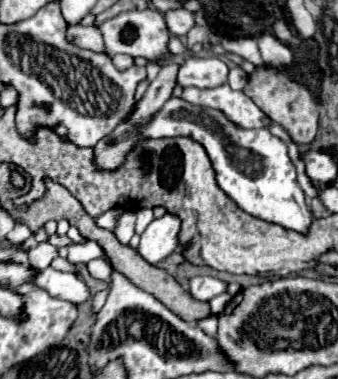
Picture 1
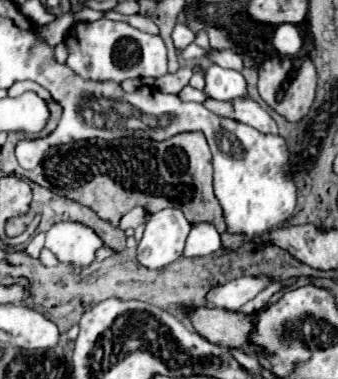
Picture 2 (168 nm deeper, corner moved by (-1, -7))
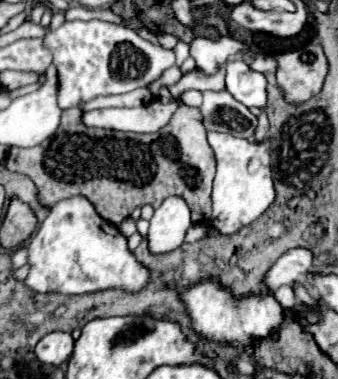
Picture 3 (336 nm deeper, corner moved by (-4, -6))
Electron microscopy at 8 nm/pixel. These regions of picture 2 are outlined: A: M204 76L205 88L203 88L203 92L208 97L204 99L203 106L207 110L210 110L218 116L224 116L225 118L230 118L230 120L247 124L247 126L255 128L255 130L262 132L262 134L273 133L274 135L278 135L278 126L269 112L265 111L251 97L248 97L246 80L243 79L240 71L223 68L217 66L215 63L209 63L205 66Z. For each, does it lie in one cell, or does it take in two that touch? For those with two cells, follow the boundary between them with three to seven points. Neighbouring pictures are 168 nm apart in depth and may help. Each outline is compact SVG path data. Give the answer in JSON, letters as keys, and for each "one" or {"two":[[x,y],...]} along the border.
{"A":{"two":[[208,97],[216,99],[247,97]]}}

